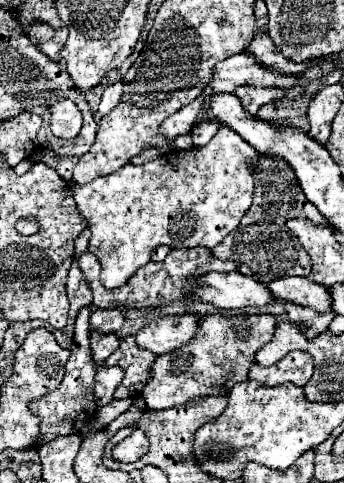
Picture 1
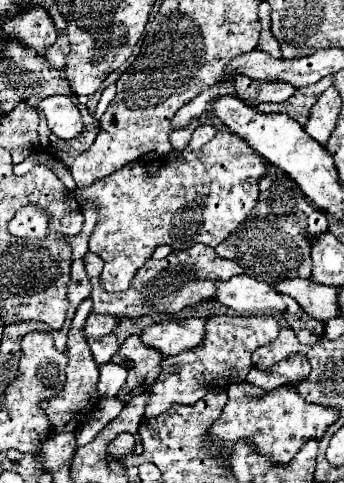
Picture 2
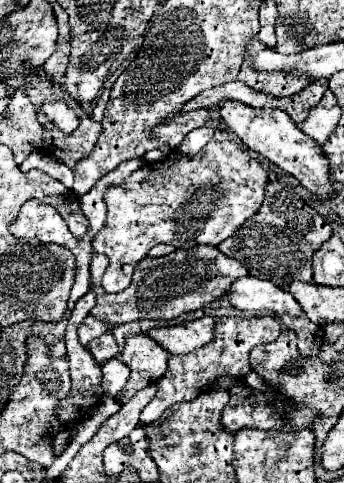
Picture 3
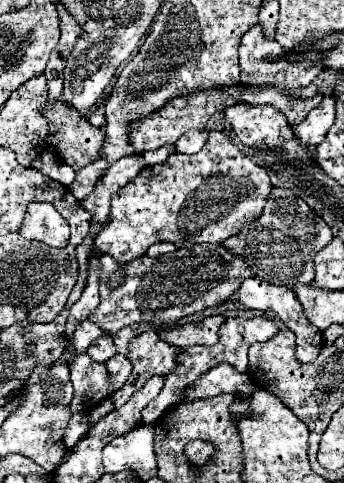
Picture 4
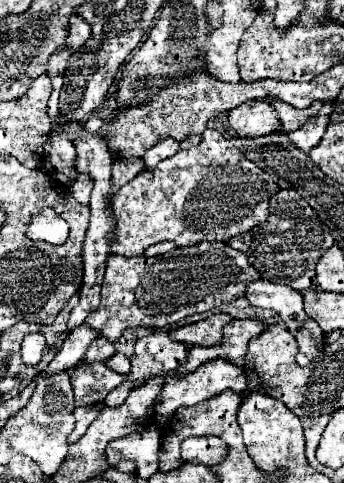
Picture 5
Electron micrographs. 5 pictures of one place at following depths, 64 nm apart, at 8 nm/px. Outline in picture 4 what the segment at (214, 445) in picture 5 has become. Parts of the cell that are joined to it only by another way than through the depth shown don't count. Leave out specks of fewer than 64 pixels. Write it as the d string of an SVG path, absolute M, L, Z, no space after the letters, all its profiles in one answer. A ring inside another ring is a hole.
M192 440L184 448L184 456L190 460L190 464L204 466L216 456L216 446L210 444L210 442L204 442L204 440Z

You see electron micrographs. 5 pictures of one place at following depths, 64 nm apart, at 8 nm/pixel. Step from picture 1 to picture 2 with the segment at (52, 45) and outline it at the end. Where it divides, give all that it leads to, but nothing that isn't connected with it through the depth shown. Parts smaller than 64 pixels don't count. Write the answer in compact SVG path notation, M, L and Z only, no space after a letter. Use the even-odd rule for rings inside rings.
M60 34L58 42L52 48L48 48L44 58L48 60L48 64L52 64L52 68L62 72L66 66L66 58L68 58L68 38L64 34Z

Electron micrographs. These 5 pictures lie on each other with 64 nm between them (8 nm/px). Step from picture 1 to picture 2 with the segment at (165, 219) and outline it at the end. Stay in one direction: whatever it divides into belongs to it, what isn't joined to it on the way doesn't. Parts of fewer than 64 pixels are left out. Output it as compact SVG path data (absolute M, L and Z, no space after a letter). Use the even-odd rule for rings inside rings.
M218 132L208 144L204 144L204 146L202 146L200 150L196 150L196 152L192 152L192 150L188 150L188 148L182 150L182 152L172 150L170 154L166 154L166 156L162 156L162 158L156 158L156 160L152 160L152 162L144 162L144 164L134 166L134 168L126 168L126 166L124 166L122 170L114 172L112 176L106 176L104 180L96 180L96 184L92 184L90 188L86 188L84 192L76 190L74 196L76 196L76 200L78 200L80 204L82 204L84 200L92 200L94 204L100 206L100 222L98 222L98 226L94 228L94 232L92 232L92 236L90 236L90 252L94 252L94 254L98 254L98 256L104 258L104 270L102 270L102 276L100 276L102 288L104 288L106 292L126 290L126 288L130 286L130 282L132 282L132 278L134 278L134 274L136 274L136 270L152 256L152 252L154 252L156 246L168 244L168 246L178 248L178 250L190 248L190 246L194 246L194 244L198 244L198 242L208 244L208 246L218 246L222 240L226 240L226 238L236 230L236 226L238 226L238 224L254 210L254 206L258 204L258 196L260 196L258 182L260 182L262 176L264 176L264 158L262 158L260 154L252 152L252 148L248 148L248 144L244 144L244 140L240 140L236 134Z

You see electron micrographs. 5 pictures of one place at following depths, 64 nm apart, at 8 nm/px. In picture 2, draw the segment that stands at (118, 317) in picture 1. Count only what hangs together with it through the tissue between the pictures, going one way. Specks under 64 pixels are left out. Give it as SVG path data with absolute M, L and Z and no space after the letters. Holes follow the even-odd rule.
M94 312L88 316L86 324L84 324L84 336L92 336L92 338L100 338L104 334L110 334L114 330L114 326L118 324L118 320L112 320L110 316L96 316Z

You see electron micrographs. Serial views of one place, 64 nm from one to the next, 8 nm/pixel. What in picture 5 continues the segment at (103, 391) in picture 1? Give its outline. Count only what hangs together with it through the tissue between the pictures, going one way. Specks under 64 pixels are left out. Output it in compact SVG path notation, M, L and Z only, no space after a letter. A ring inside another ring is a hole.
M116 352L116 354L106 362L106 366L112 368L112 370L116 370L116 372L130 372L130 360L128 360L124 354L120 354L120 352Z

